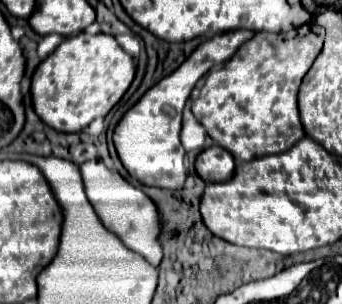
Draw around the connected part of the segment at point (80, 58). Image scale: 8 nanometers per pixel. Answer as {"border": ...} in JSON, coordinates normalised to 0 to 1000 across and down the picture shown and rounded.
{"border":[[[254,112],[196,125],[143,178],[96,243],[91,316],[108,382],[173,434],[237,434],[278,388],[301,388],[360,322],[395,257],[389,191],[325,112]]]}

